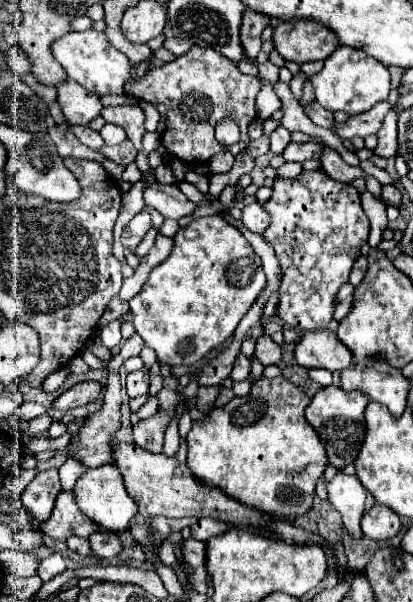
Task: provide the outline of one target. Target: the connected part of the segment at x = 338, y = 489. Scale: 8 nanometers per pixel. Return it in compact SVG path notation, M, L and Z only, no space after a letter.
M337 472L335 478L327 484L329 502L343 516L343 524L351 534L361 534L359 520L365 512L367 490L361 486L357 476L347 476Z

